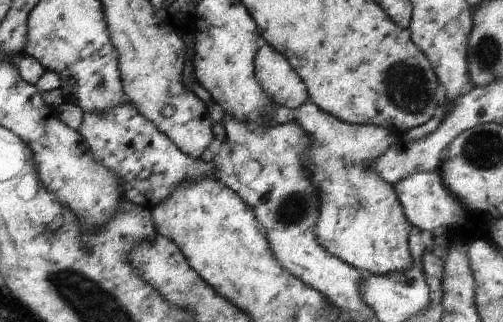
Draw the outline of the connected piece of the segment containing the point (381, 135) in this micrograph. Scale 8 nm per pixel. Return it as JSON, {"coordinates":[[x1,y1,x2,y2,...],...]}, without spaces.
{"coordinates":[[309,101,294,109,275,105,273,102,269,104,271,105,263,116,267,127,295,123,308,136,308,145,302,152,300,161,306,176,318,193,317,220,312,229,319,246,336,256,341,262,347,263,364,274,382,275,410,267,411,257,407,239,413,226,405,218,392,185,379,178,379,175,370,167,374,158,383,154,392,145,397,145,399,138,381,127,344,123,319,110,319,107]]}

